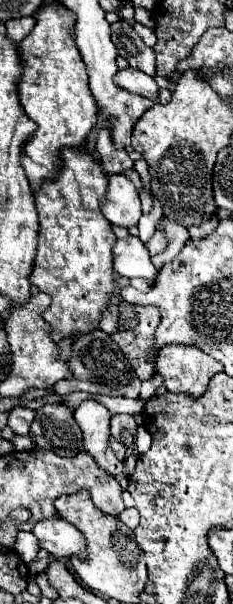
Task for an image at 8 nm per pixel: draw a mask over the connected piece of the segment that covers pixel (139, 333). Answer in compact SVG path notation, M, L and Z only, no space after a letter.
M134 306L138 312L138 326L128 332L116 332L112 338L122 348L122 352L130 358L134 372L140 380L146 380L152 376L154 366L146 362L146 352L156 346L154 332L160 324L160 314L154 306Z

